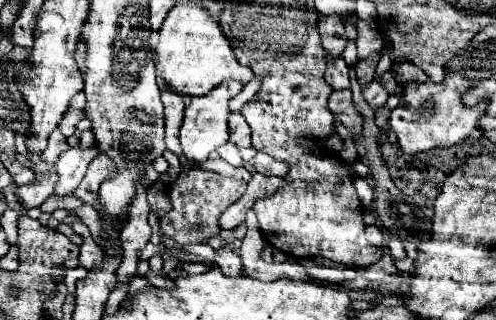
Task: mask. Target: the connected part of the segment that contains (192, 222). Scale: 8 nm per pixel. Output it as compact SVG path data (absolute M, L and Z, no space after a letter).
M186 171L180 173L178 179L174 179L170 185L166 185L168 199L172 203L172 211L164 213L160 223L162 223L162 233L170 239L174 239L178 245L188 245L188 243L206 243L210 237L220 235L220 225L218 219L220 215L234 203L238 201L246 191L244 181L236 179L226 179L218 173L198 173L198 171Z

